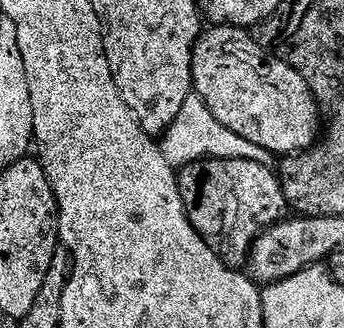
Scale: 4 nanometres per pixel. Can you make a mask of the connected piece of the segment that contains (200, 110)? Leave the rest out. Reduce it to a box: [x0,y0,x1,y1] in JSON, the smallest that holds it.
[160,96,276,168]

